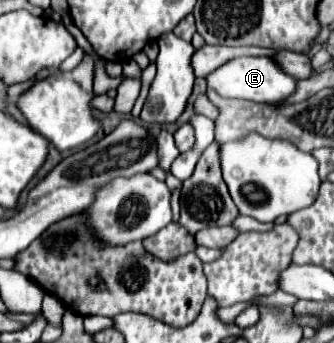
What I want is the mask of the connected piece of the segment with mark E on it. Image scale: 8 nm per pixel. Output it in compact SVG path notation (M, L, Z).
M235 58L207 76L207 86L223 98L239 98L265 104L281 104L297 90L297 78L289 76L273 58Z

